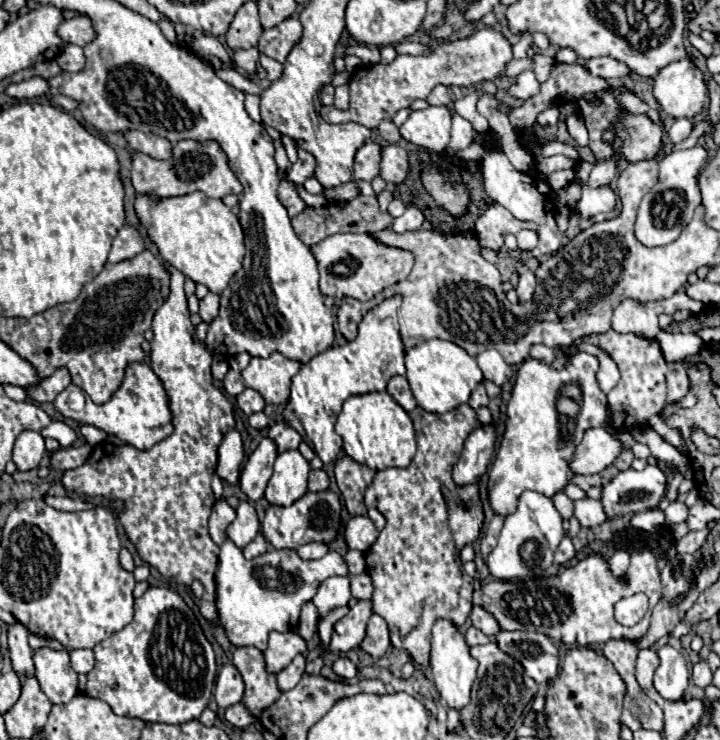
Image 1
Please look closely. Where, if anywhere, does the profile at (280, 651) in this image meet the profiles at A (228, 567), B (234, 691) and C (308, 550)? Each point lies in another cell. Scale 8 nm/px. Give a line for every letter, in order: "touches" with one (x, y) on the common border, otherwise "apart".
A: touches (275, 631)
B: apart
C: apart

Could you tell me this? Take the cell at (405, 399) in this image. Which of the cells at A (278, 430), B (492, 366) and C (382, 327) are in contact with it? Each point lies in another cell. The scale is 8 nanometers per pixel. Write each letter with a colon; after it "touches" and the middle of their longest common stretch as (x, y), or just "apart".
A: apart
B: apart
C: touches (391, 377)

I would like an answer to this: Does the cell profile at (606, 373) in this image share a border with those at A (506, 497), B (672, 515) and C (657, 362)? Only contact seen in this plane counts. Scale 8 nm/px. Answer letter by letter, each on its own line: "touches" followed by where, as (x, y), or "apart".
A: touches (597, 369)
B: apart
C: touches (609, 355)

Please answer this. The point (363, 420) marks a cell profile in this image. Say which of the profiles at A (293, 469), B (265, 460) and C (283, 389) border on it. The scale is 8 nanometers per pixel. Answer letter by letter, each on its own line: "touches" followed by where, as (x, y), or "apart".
A: apart
B: apart
C: apart

